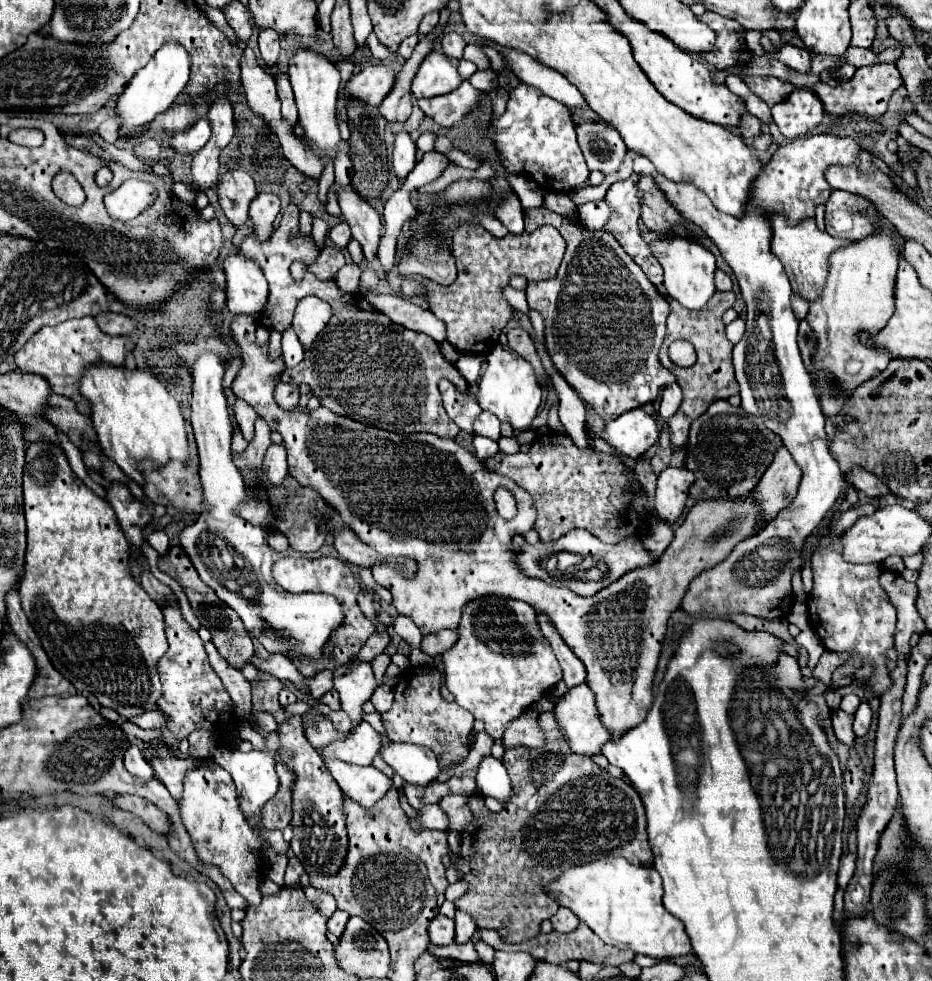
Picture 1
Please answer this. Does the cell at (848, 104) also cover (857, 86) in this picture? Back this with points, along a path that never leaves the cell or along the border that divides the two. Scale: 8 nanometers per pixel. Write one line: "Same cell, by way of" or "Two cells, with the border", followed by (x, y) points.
Same cell, by way of (852, 104)

